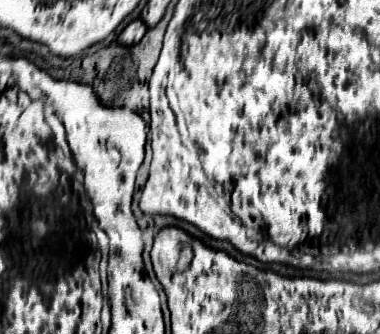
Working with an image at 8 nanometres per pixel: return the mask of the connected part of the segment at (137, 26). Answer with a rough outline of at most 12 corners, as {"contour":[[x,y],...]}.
{"contour":[[142,20],[132,22],[116,36],[116,44],[132,46],[146,34]]}

